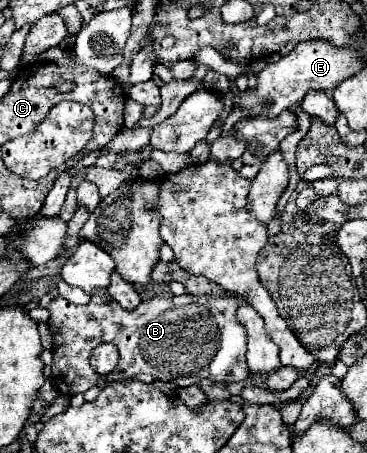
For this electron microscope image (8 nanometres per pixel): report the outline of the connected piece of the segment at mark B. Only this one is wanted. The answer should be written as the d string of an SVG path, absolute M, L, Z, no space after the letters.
M96 289L88 305L74 305L62 297L52 299L50 303L50 323L48 329L52 333L52 383L58 393L72 397L76 393L84 393L86 389L96 385L98 373L90 365L90 355L94 347L100 343L114 343L120 353L120 361L112 373L106 375L106 381L124 381L132 379L138 373L150 373L154 379L172 381L178 387L196 385L200 379L212 381L244 381L250 371L246 365L246 329L236 321L238 299L234 295L212 297L212 295L172 295L170 291L158 293L152 299L142 301L134 311L122 309L106 289Z

